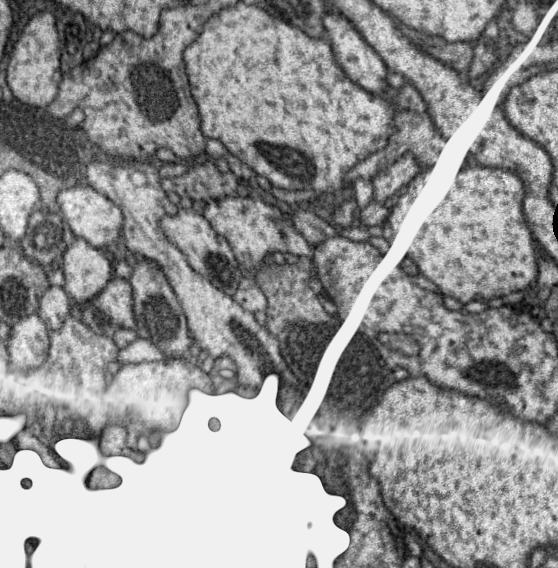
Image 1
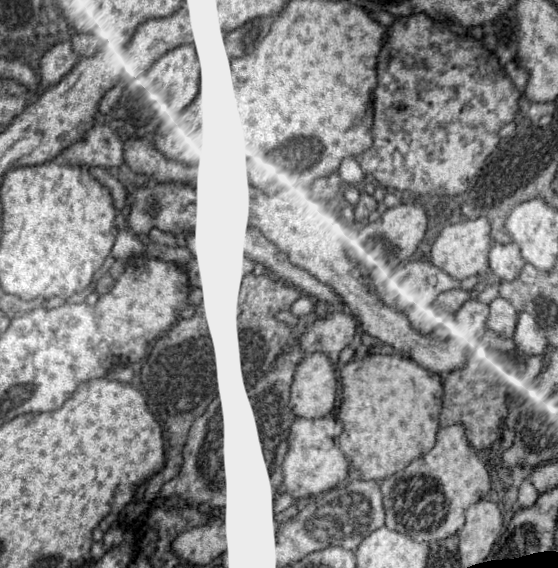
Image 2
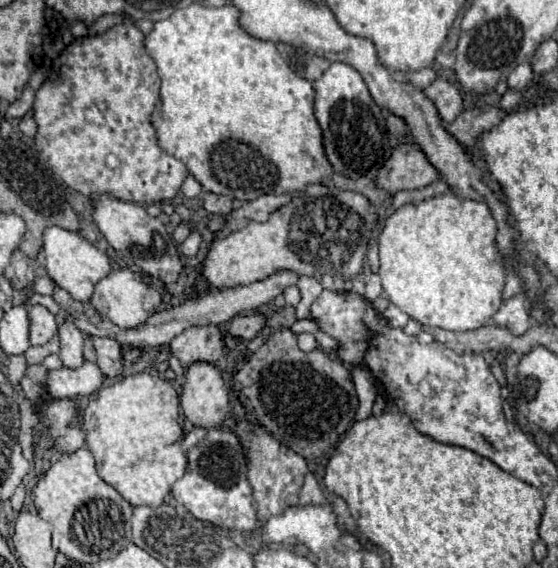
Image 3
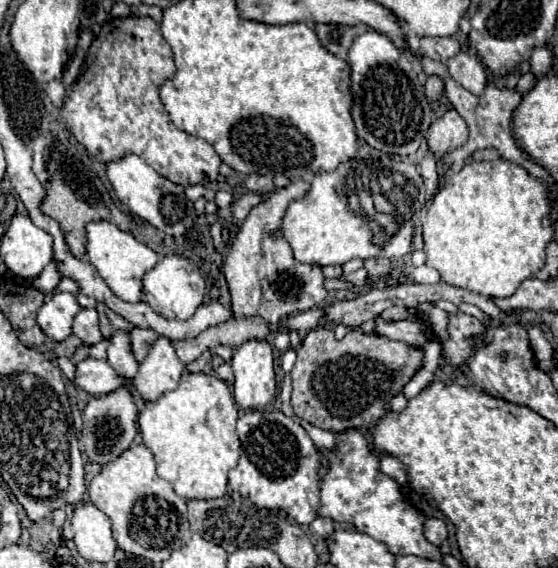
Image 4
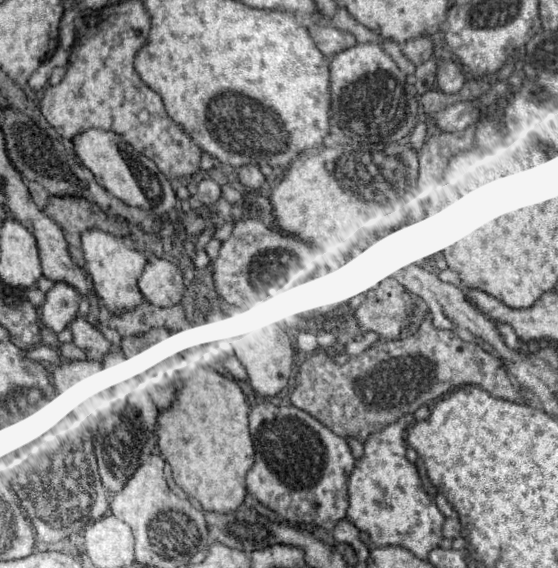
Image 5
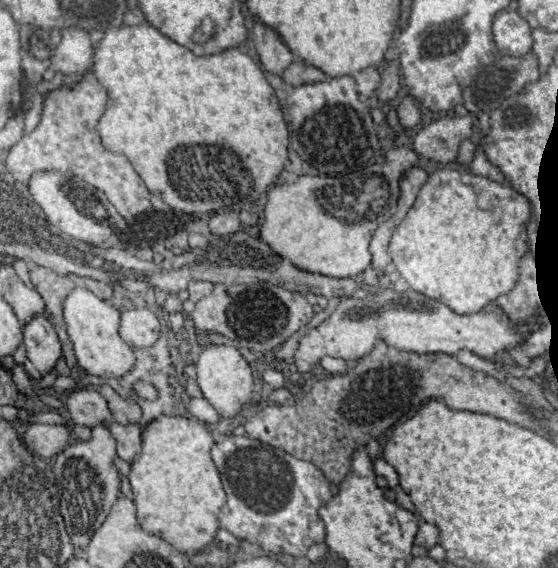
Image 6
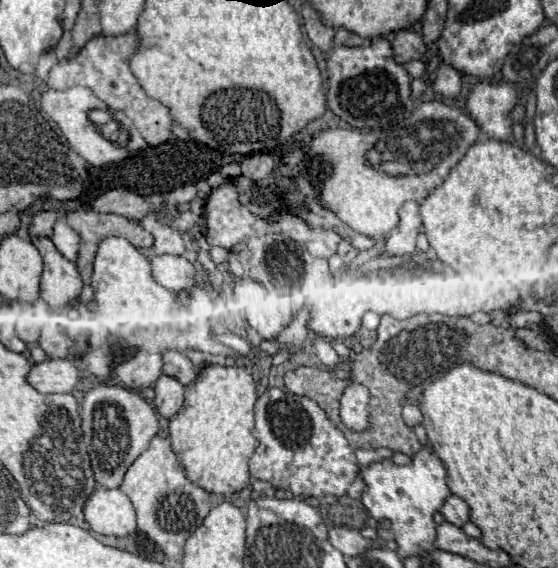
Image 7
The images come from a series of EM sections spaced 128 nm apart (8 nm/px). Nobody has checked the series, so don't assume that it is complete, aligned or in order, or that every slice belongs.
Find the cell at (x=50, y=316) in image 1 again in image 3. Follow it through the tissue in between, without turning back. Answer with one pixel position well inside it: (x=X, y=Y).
(x=43, y=324)

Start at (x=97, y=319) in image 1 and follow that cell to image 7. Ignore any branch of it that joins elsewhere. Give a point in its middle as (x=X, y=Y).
(x=170, y=393)

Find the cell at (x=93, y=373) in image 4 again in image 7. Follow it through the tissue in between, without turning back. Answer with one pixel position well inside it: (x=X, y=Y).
(x=58, y=377)

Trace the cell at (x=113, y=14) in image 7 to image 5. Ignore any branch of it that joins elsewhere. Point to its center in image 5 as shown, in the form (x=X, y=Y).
(x=96, y=0)

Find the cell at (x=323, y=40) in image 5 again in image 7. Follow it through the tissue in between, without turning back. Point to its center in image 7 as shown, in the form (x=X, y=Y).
(x=342, y=38)

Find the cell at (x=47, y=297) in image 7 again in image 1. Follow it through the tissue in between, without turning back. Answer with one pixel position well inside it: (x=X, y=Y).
(x=28, y=343)

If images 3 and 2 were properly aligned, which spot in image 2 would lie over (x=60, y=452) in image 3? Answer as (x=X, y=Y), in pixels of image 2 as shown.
(x=463, y=436)

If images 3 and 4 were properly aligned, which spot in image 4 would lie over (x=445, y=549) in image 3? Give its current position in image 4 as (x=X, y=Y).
(x=509, y=522)

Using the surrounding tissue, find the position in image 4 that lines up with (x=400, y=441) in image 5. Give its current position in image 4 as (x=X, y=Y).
(x=377, y=435)

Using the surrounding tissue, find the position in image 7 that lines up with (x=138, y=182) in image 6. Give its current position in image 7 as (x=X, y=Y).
(x=179, y=124)

